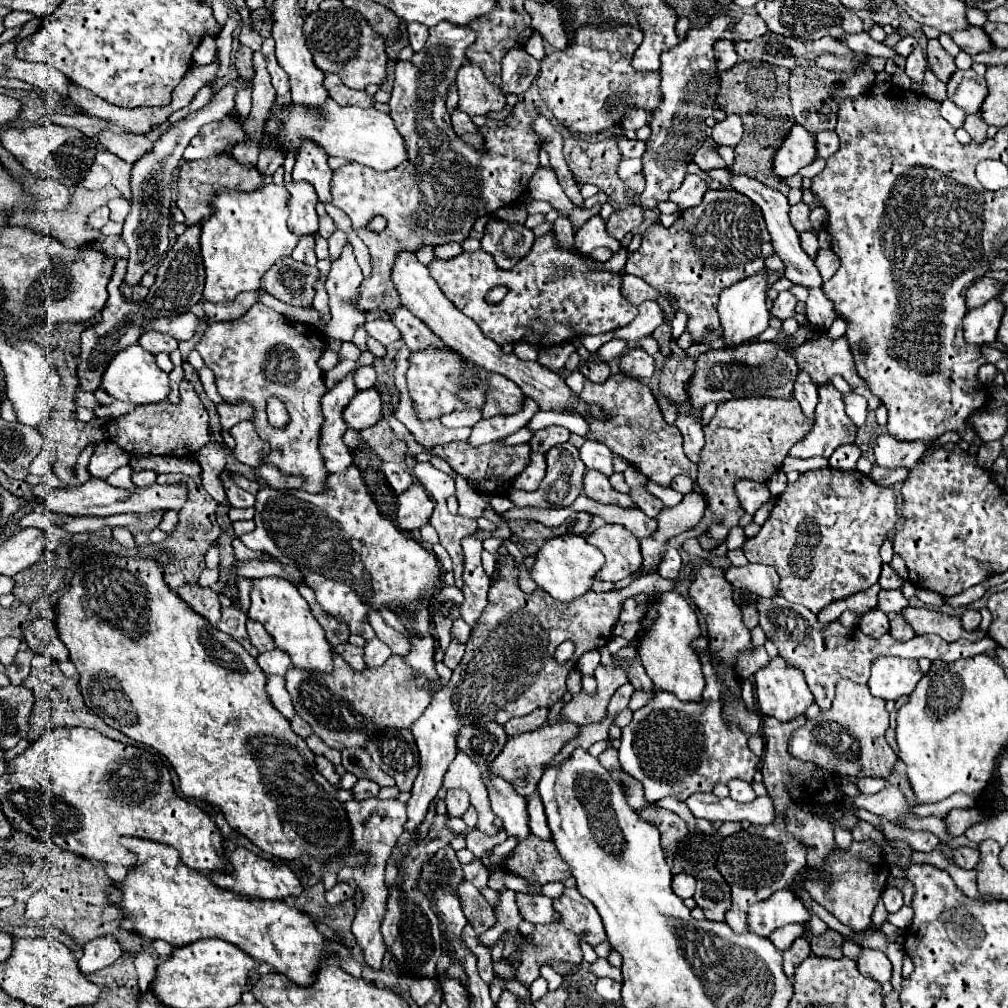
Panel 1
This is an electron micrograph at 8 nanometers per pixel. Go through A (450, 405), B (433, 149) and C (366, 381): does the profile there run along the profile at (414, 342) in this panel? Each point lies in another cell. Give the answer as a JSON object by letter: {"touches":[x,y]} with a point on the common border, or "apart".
{"A":{"touches":[427,347]},"B":{"touches":[394,307]},"C":"apart"}

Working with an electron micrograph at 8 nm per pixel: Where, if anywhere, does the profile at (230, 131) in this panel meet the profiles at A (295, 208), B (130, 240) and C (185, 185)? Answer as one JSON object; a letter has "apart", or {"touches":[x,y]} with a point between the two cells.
{"A":"apart","B":{"touches":[198,133]},"C":{"touches":[207,158]}}

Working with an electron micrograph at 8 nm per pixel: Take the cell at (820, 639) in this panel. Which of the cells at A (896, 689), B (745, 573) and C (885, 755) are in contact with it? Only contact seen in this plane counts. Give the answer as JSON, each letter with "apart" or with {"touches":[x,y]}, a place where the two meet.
{"A":{"touches":[887,655]},"B":{"touches":[768,597]},"C":{"touches":[835,690]}}

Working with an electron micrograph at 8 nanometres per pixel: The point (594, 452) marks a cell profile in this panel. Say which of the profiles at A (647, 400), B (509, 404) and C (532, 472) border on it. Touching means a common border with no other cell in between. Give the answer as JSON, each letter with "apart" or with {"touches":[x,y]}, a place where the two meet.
{"A":{"touches":[601,442]},"B":"apart","C":"apart"}

